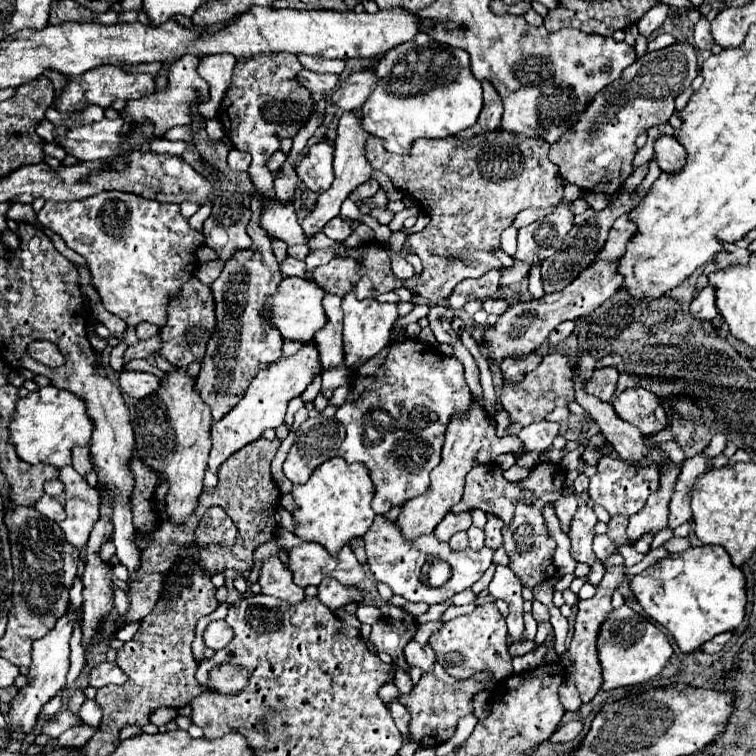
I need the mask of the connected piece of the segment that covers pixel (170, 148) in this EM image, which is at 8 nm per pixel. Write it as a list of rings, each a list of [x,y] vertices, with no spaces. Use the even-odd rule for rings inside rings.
[[[165,138],[153,140],[149,144],[149,152],[157,152],[157,154],[177,154],[177,156],[181,156],[185,148],[187,148],[185,142],[171,142],[171,140],[165,140]]]

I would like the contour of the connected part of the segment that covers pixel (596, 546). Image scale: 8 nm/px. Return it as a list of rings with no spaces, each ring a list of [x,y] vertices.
[[[603,534],[603,536],[595,536],[595,540],[593,540],[593,552],[595,552],[597,560],[601,564],[605,564],[611,554],[617,554],[617,546],[611,544],[611,540],[609,540],[607,534]]]

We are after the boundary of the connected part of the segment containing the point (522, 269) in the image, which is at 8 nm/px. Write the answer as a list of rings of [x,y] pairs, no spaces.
[[[515,262],[513,268],[502,267],[500,287],[515,284],[515,282],[521,282],[527,274],[529,274],[529,268],[527,268],[527,264],[523,264],[523,262]]]

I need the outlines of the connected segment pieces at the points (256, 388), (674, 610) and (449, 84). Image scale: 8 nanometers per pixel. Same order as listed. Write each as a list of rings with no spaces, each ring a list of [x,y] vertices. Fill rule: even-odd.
[[[313,340],[303,342],[303,346],[297,354],[293,354],[289,358],[281,356],[275,362],[271,362],[271,366],[267,366],[267,370],[259,370],[259,374],[251,380],[251,384],[249,384],[245,396],[241,398],[241,402],[227,416],[223,416],[219,422],[215,422],[211,426],[213,448],[211,448],[211,454],[209,454],[209,468],[213,472],[217,472],[219,466],[233,452],[237,452],[245,444],[257,440],[263,434],[263,430],[279,428],[285,422],[285,412],[287,412],[289,400],[295,398],[295,396],[301,396],[301,392],[321,372],[323,372],[323,366],[319,362],[319,350],[317,350]]]
[[[697,546],[681,554],[669,554],[633,576],[629,586],[641,608],[669,630],[685,654],[695,652],[715,634],[735,630],[745,616],[745,576],[731,564],[729,554],[721,546]]]
[[[417,34],[411,42],[403,42],[403,46],[395,46],[395,50],[389,50],[375,66],[375,74],[377,84],[363,104],[361,126],[371,136],[381,138],[387,152],[407,156],[411,144],[419,138],[447,138],[477,122],[483,106],[483,92],[481,82],[471,74],[469,54],[465,50],[439,44],[429,34]]]

